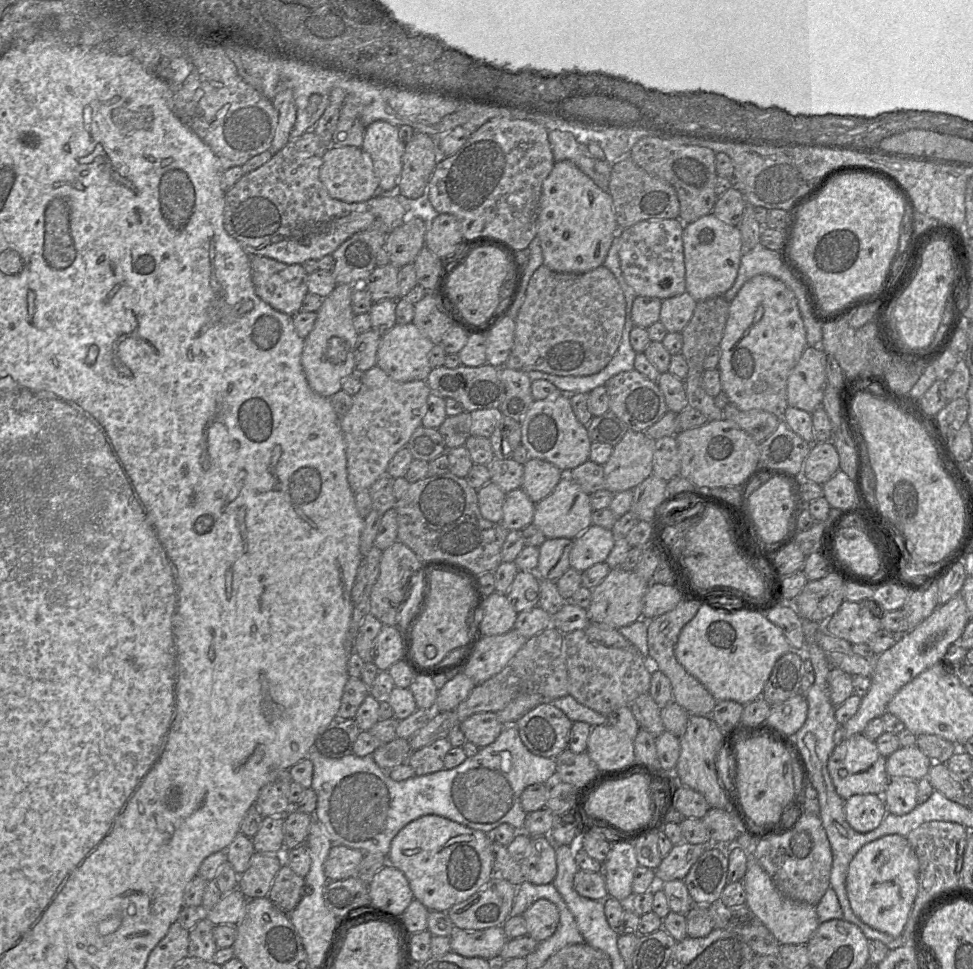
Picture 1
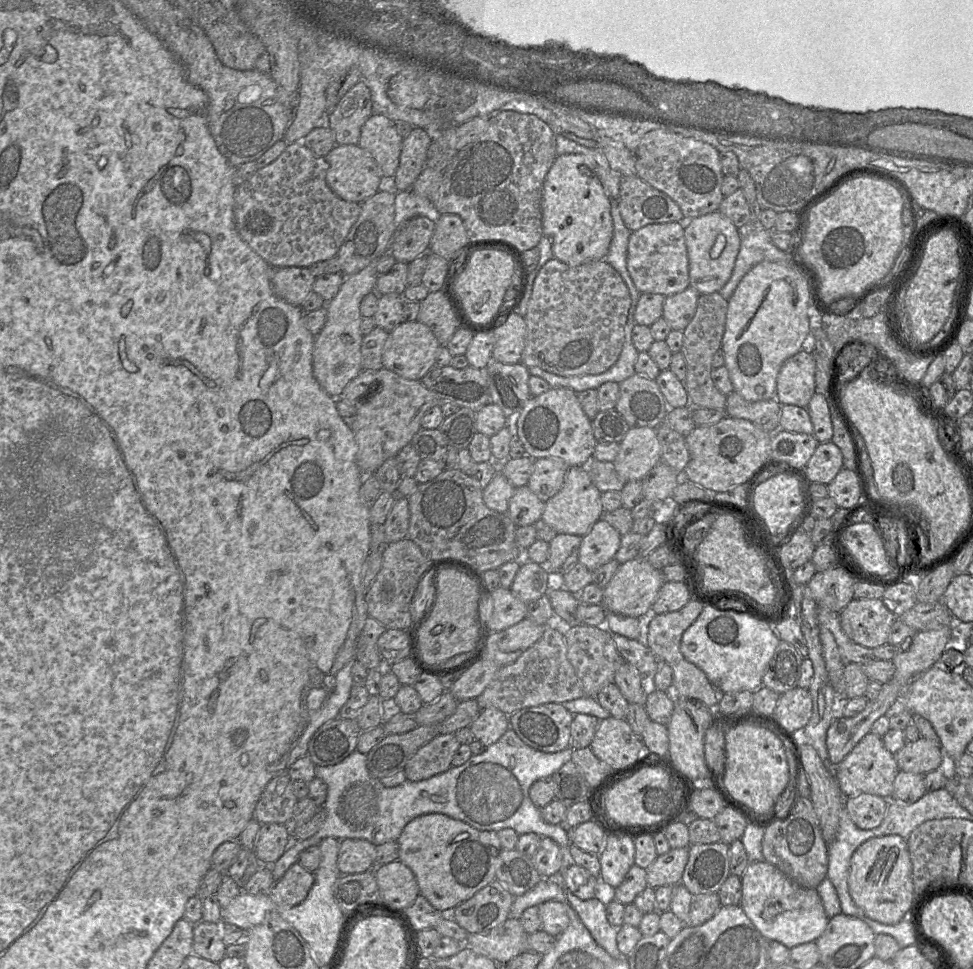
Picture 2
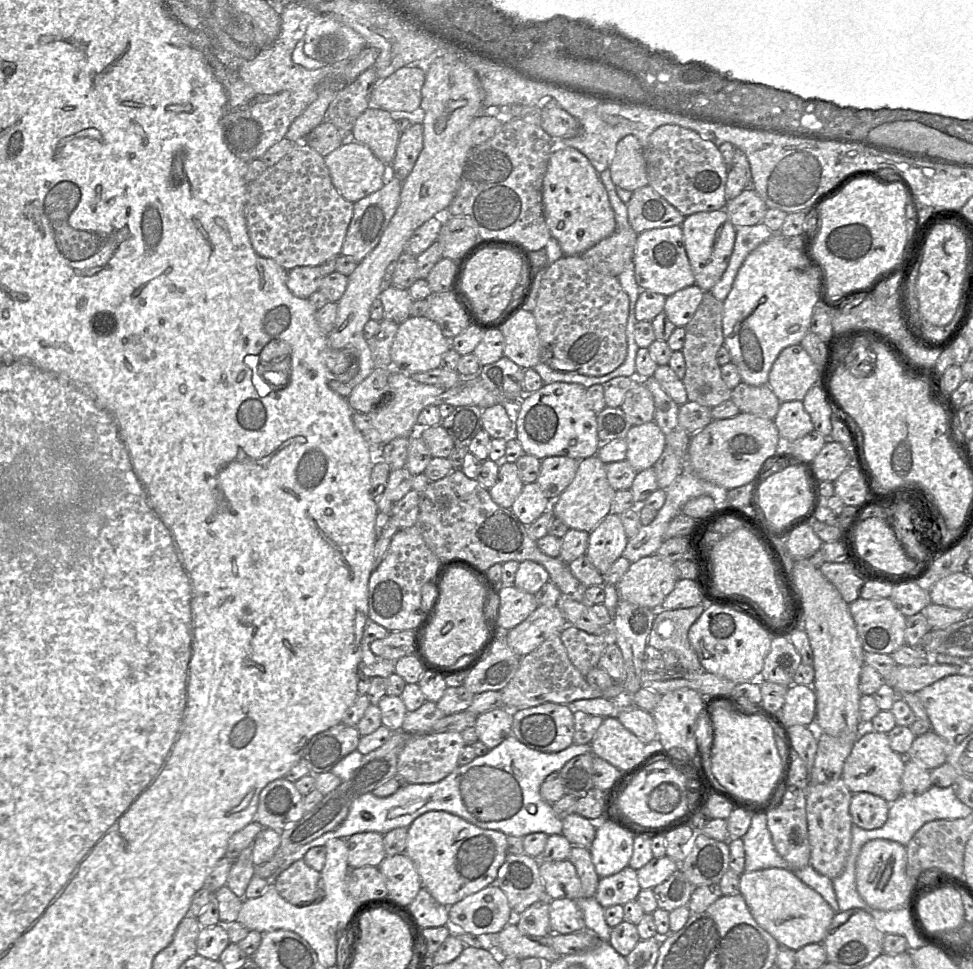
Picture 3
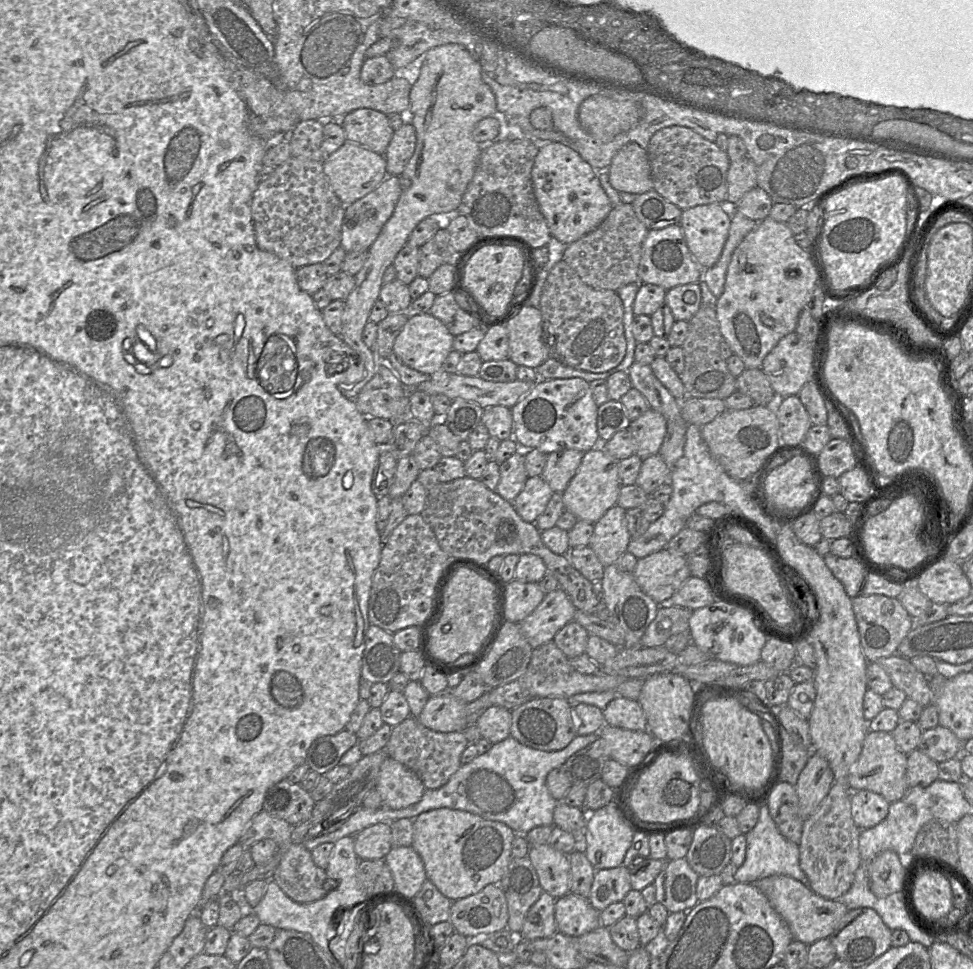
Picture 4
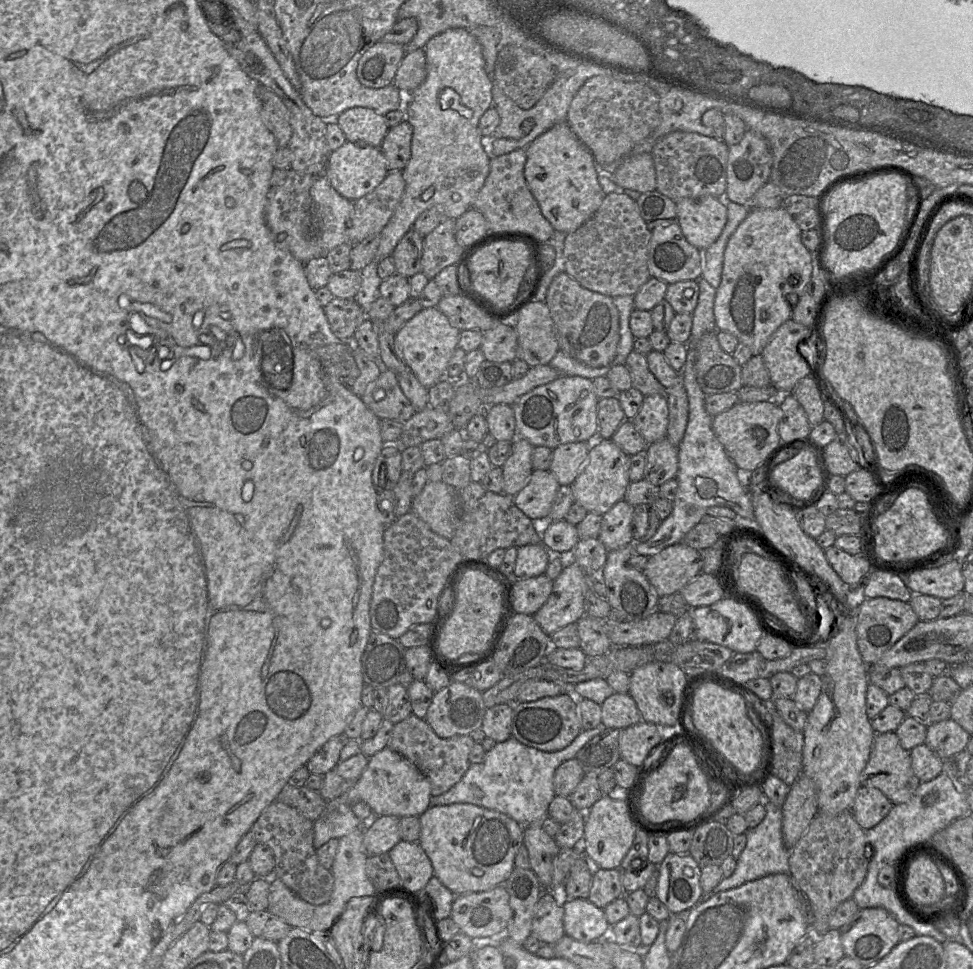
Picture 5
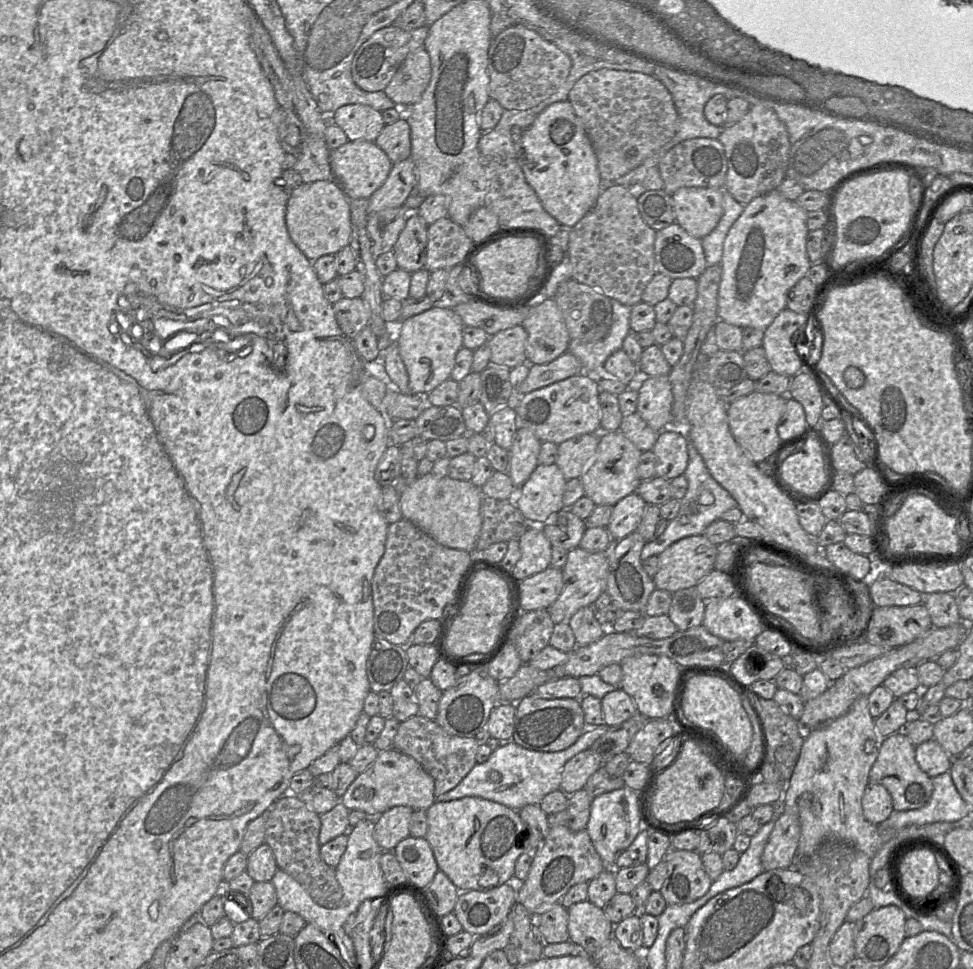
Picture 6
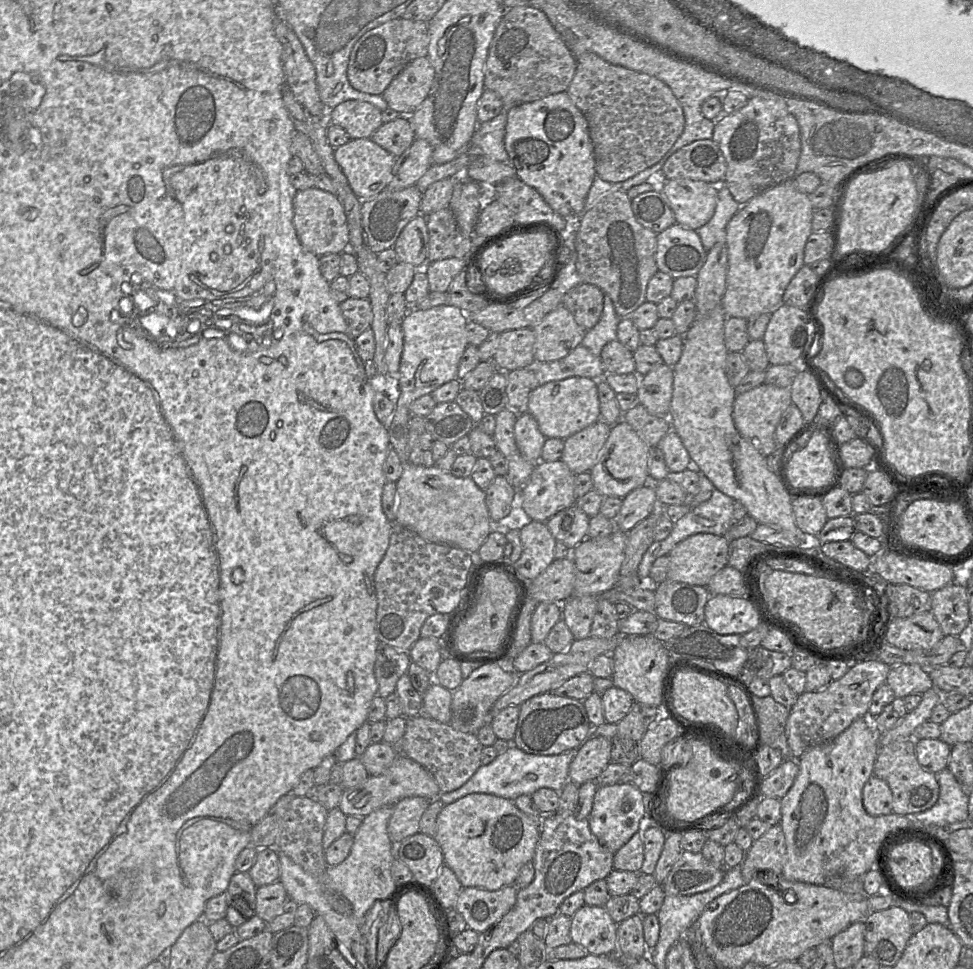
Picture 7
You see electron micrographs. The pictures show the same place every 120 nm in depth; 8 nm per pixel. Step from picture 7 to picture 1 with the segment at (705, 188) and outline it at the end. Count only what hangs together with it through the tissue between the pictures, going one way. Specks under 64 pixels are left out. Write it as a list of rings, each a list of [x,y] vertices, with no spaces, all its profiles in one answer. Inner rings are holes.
[[[713,213],[702,216],[684,225],[683,253],[686,291],[696,301],[723,296],[736,279],[743,255],[740,230],[720,220]]]

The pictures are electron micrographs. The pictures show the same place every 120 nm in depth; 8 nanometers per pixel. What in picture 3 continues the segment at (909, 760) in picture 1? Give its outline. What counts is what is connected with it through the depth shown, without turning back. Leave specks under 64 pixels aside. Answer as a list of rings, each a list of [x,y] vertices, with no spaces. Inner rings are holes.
[[[928,731],[915,738],[905,758],[935,769],[946,762],[945,741],[934,731]]]

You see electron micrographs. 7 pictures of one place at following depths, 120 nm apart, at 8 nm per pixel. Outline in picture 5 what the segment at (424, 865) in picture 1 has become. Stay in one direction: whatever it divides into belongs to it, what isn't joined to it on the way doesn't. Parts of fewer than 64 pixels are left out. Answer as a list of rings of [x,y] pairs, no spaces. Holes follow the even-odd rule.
[[[474,804],[429,806],[419,819],[421,833],[418,842],[432,863],[434,876],[456,896],[504,885],[515,868],[515,856],[524,845],[524,826],[506,814]]]

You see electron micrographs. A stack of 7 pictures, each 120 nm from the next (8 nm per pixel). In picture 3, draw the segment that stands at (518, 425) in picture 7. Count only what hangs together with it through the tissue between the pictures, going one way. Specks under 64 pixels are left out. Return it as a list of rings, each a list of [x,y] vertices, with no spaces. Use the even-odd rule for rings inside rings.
[[[501,461],[495,484],[489,488],[489,493],[495,503],[504,508],[511,508],[513,502],[523,488],[516,463]]]

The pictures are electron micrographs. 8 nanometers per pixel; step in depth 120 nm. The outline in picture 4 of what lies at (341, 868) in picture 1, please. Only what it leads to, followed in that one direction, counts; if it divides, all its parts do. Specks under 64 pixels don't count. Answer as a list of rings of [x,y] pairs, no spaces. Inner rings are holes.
[[[389,823],[374,824],[354,835],[354,850],[360,860],[384,859],[391,848]]]

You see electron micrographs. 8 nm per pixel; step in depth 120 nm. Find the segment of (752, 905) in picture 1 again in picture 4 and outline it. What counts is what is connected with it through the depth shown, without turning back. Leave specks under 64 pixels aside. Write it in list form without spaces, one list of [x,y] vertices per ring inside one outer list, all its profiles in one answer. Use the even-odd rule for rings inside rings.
[[[773,875],[756,881],[754,885],[768,898],[773,908],[786,922],[793,940],[807,945],[823,938],[830,938],[849,911],[840,900],[826,899],[813,892],[808,884],[790,876]]]

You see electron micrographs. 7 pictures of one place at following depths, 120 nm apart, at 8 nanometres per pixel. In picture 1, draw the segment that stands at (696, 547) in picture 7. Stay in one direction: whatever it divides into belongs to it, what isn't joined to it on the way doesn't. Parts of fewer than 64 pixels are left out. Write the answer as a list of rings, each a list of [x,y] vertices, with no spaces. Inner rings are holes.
[[[619,567],[612,568],[604,580],[591,589],[591,602],[587,608],[591,623],[619,629],[641,619],[643,598],[649,584],[634,571],[624,571]]]

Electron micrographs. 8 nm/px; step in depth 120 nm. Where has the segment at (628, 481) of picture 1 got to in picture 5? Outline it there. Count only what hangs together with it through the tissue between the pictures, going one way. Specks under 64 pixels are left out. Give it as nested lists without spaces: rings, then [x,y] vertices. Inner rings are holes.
[[[664,395],[644,396],[642,405],[631,420],[647,444],[657,442],[667,435],[668,404]]]

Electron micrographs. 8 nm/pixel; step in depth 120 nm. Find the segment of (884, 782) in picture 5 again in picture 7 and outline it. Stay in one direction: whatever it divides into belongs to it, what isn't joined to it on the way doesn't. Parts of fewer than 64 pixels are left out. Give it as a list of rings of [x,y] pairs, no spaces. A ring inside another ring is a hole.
[[[896,740],[889,745],[880,746],[875,763],[874,775],[889,785],[893,795],[893,812],[909,815],[923,812],[935,805],[939,797],[939,784],[936,773],[925,770],[918,762],[915,740]]]

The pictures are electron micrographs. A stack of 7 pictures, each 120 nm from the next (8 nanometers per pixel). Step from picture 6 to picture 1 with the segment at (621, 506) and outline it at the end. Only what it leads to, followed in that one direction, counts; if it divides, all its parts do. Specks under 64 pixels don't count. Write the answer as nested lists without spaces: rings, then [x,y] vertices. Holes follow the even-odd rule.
[[[592,524],[573,539],[569,554],[570,567],[582,572],[596,563],[605,562],[615,539],[611,529]]]

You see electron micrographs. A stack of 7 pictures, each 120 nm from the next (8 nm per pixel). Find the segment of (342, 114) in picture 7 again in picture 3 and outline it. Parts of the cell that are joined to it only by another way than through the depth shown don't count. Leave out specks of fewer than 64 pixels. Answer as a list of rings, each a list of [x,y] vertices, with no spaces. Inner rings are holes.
[[[367,108],[356,119],[349,138],[366,145],[380,161],[391,165],[400,134],[389,112]]]

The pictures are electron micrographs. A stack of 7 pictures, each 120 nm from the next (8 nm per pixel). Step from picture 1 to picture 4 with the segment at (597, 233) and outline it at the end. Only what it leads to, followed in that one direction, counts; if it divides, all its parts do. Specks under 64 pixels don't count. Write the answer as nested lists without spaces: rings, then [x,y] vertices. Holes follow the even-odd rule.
[[[562,143],[539,145],[532,168],[532,184],[551,237],[568,245],[595,230],[614,207],[596,172],[580,154]]]

